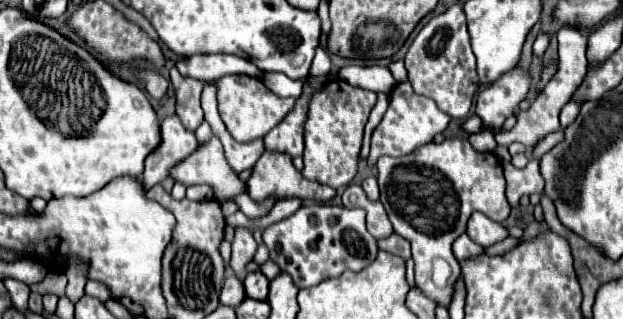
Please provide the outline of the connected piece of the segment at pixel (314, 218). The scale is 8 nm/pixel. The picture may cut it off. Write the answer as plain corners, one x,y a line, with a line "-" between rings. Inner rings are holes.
303,204
289,218
265,228
263,242
269,248
269,258
281,268
281,272
287,272
293,278
293,284
297,288
315,286
327,278
335,278
343,274
345,270
361,272
377,258
377,252
379,252
377,240
365,228
365,212
361,208
349,210
345,206
331,206
331,204

